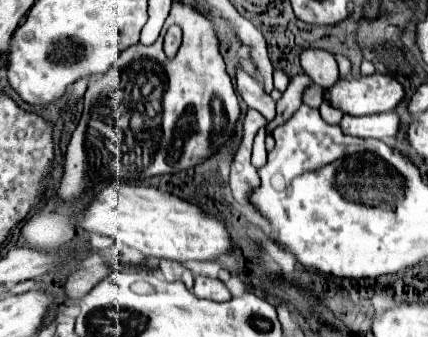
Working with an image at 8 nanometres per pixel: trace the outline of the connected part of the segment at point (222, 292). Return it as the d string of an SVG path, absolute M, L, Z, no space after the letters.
M197 276L195 278L193 294L197 298L205 298L205 300L213 300L213 302L227 302L231 298L227 286L221 280L207 278L207 276Z

